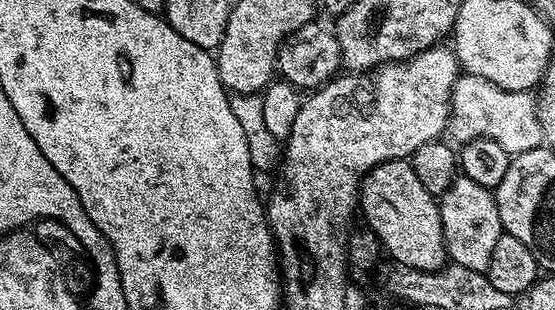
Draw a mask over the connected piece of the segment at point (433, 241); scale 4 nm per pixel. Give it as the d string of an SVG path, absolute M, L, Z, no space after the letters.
M410 159L390 160L374 168L359 187L358 211L367 219L366 227L375 233L382 251L388 252L396 265L436 272L448 263L438 199L421 186Z

